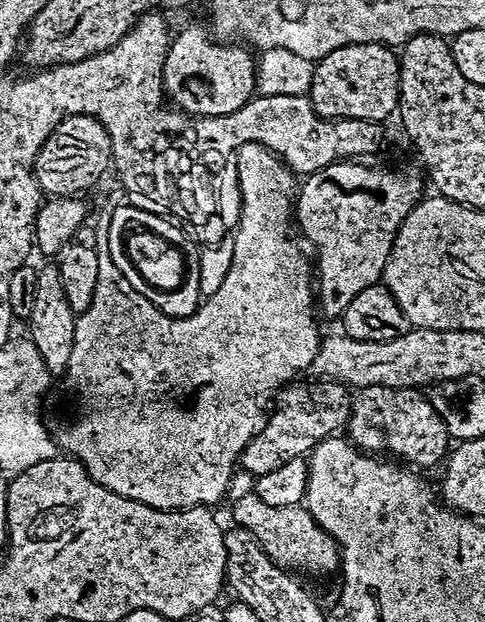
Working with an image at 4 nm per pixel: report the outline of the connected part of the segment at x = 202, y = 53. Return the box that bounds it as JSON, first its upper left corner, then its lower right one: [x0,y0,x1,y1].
[161,26,257,116]

